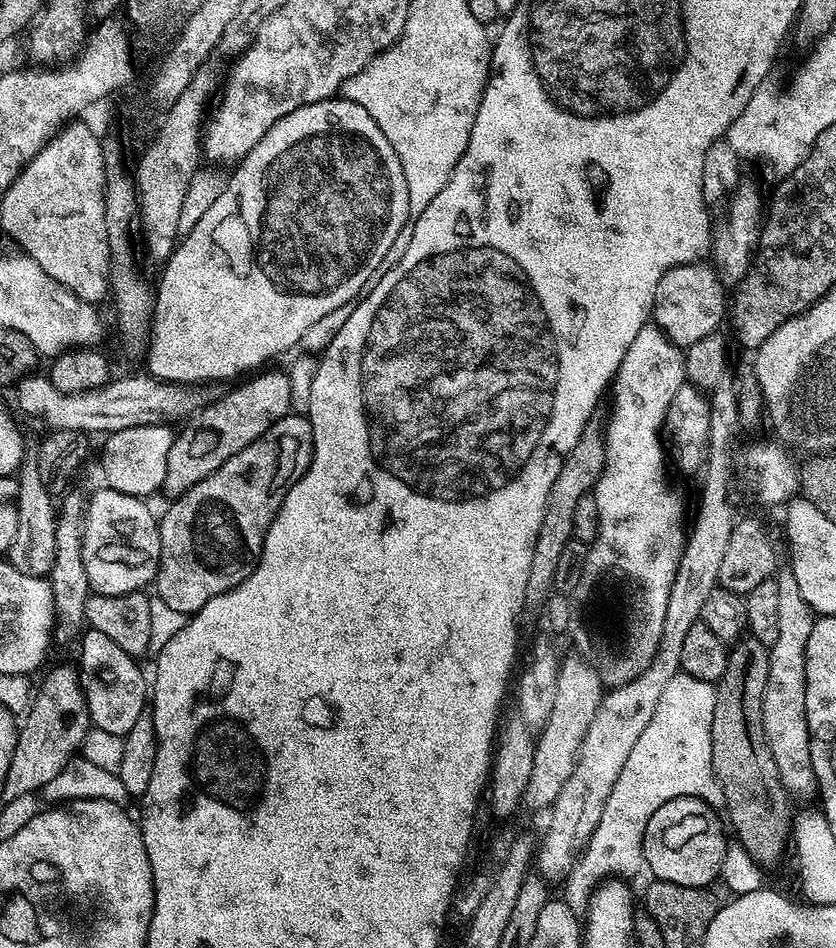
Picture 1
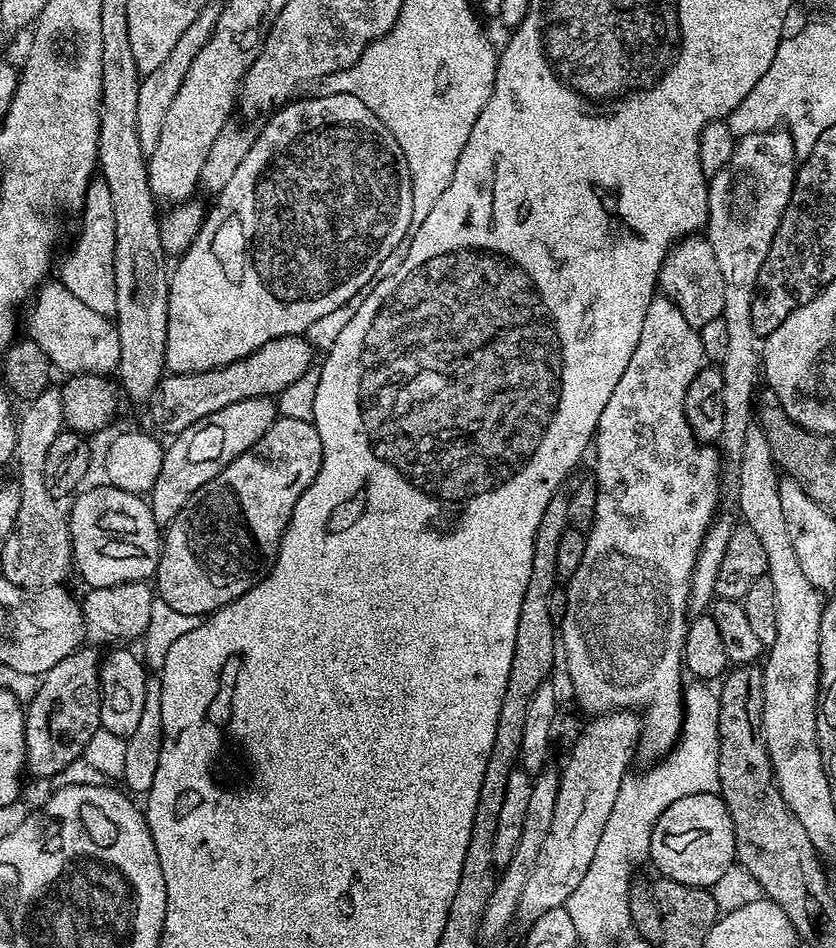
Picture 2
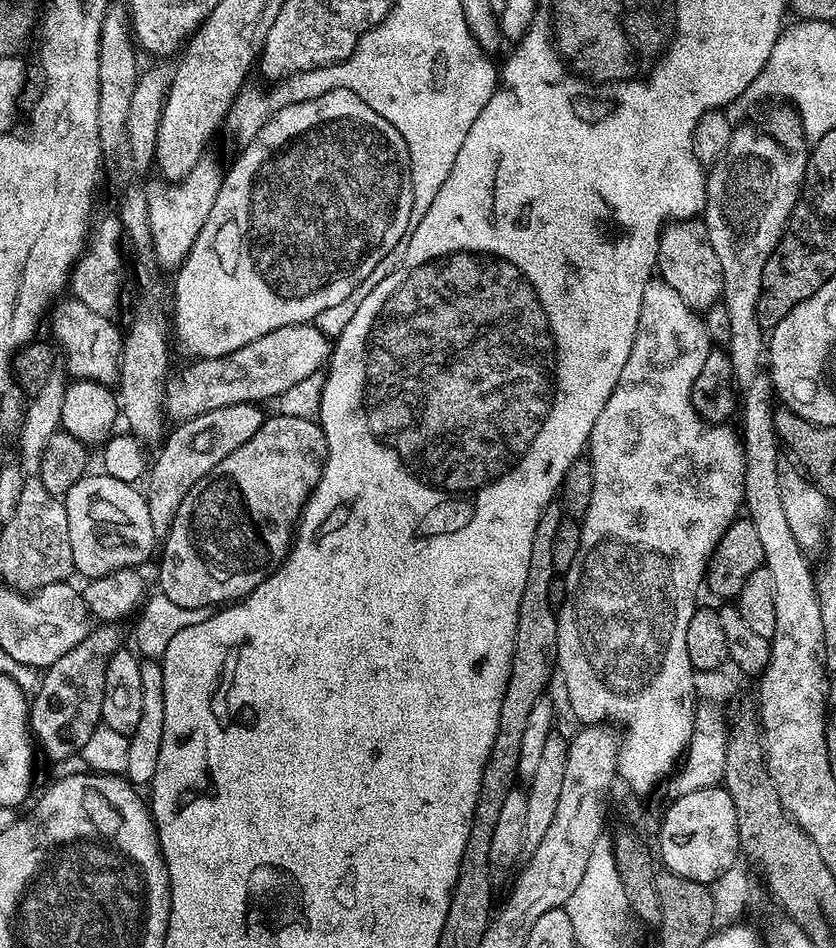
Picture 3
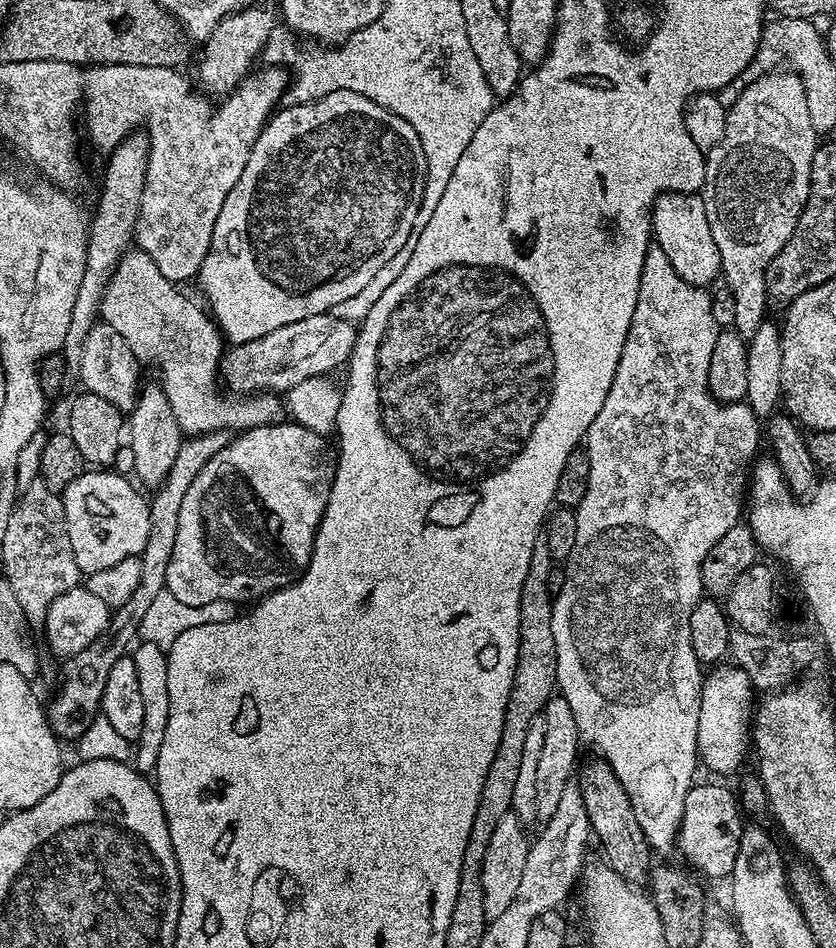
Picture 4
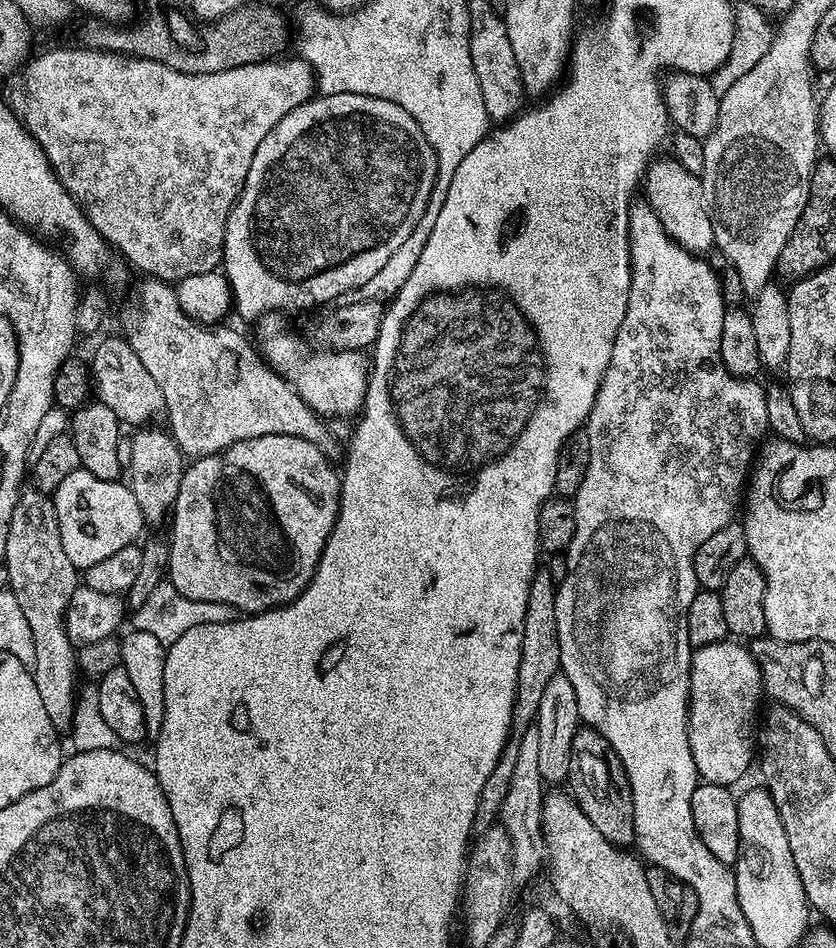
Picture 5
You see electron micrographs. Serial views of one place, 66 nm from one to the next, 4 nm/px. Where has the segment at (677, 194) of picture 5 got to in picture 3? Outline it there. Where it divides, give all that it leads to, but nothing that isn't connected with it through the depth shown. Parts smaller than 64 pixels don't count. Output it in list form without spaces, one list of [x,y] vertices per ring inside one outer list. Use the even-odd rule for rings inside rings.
[[[701,219],[676,220],[661,231],[656,268],[659,277],[677,290],[692,308],[707,310],[723,295],[722,266],[719,265],[718,254],[710,244],[708,231]]]

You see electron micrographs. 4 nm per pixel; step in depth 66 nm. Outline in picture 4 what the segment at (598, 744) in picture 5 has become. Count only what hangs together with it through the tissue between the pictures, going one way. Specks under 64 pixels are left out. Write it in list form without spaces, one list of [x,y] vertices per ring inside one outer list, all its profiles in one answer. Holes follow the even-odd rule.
[[[606,762],[600,764],[588,764],[578,776],[578,787],[582,794],[582,802],[586,806],[588,815],[588,827],[591,835],[600,839],[604,847],[604,856],[607,867],[612,868],[622,878],[626,878],[631,884],[640,886],[648,879],[654,863],[652,847],[646,842],[646,834],[642,834],[642,826],[638,826],[638,818],[634,818],[634,806],[614,770]]]

